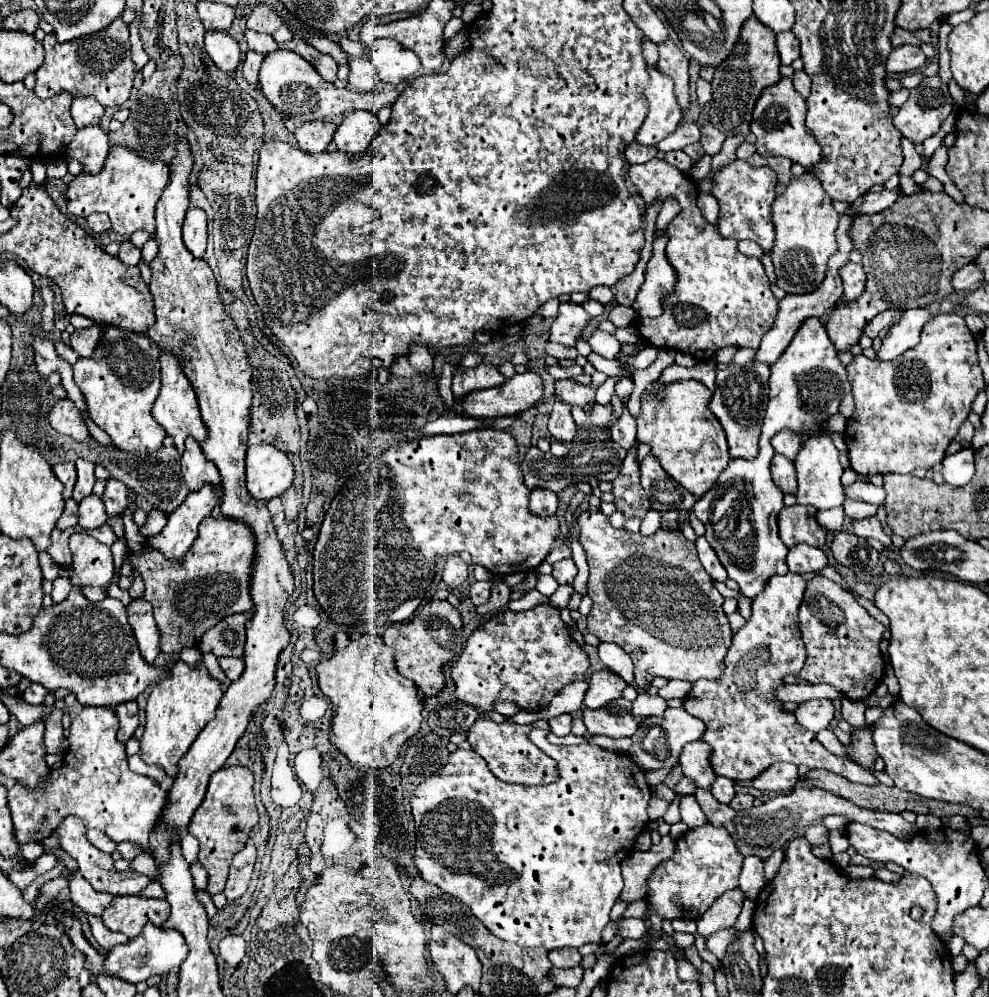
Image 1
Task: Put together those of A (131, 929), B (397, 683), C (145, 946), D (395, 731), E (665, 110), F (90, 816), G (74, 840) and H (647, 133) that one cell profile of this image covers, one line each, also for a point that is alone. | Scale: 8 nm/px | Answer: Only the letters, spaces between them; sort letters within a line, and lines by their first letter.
A
B D
C
E H
F
G

